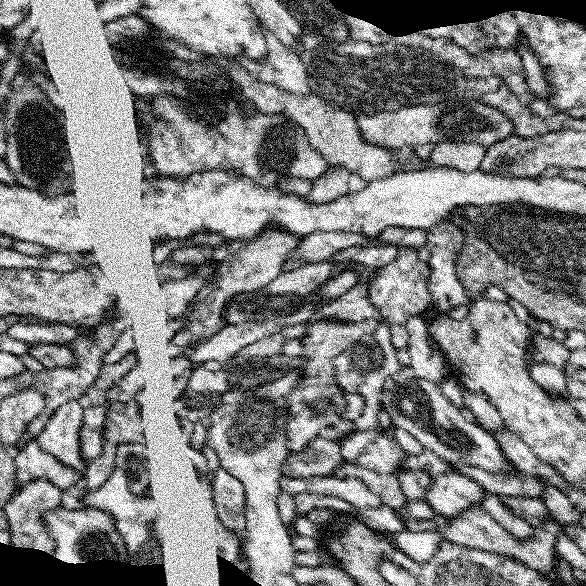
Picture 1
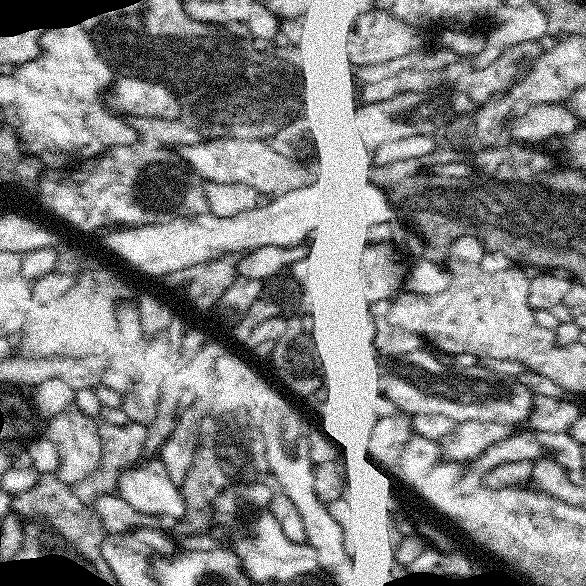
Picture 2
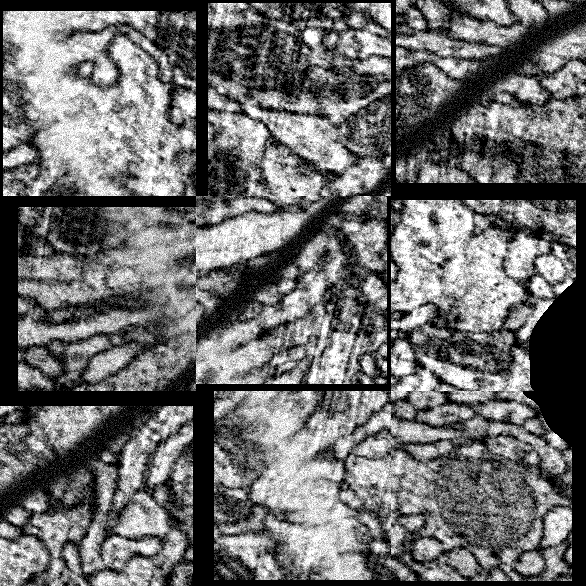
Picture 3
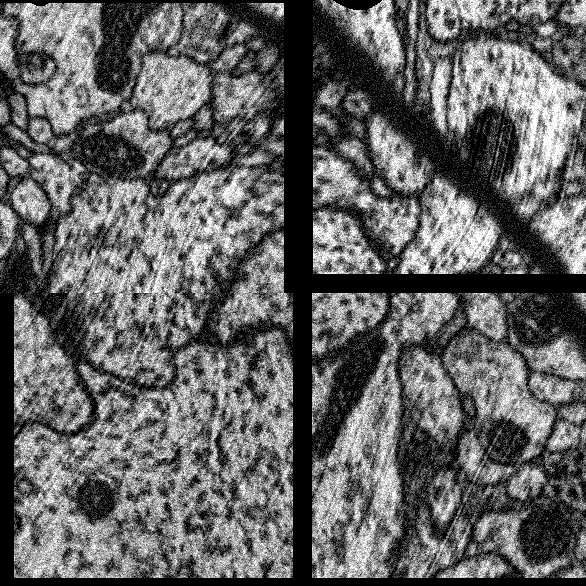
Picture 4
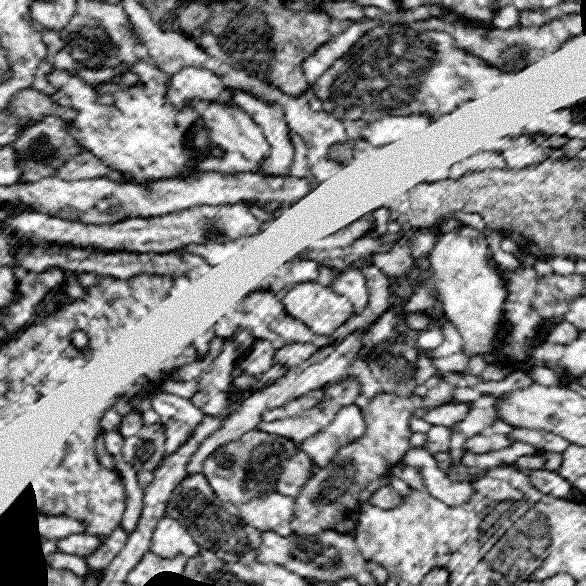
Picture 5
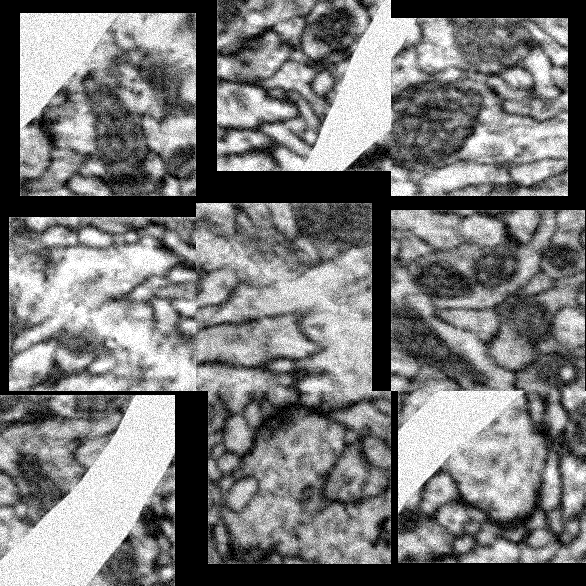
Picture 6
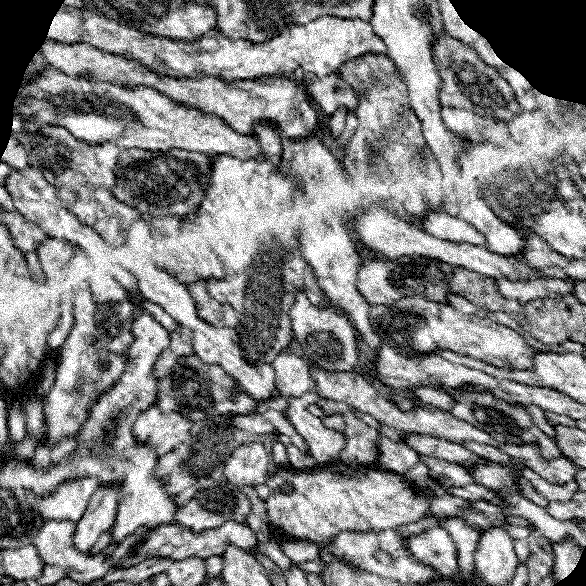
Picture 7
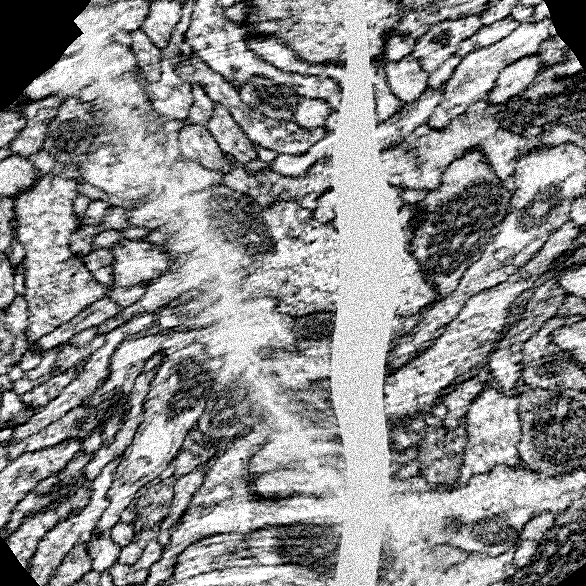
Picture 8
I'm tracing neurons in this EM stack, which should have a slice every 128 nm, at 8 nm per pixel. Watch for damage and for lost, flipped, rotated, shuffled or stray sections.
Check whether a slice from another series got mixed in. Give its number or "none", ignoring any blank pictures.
4

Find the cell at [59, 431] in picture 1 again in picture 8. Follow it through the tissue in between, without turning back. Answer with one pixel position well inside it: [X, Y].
[157, 26]

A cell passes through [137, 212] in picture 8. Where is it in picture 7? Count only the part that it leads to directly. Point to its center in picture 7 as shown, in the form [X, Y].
[256, 424]

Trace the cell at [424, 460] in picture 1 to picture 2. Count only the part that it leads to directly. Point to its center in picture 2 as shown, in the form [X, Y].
[425, 426]

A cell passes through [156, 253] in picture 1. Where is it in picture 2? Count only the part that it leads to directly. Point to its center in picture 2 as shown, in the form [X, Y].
[206, 284]

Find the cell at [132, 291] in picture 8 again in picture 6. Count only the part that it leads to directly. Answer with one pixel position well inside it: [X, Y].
[237, 398]

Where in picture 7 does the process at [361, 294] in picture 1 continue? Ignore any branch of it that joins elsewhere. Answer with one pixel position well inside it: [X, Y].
[208, 310]

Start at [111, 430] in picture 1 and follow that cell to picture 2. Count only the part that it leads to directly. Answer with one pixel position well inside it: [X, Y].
[224, 453]

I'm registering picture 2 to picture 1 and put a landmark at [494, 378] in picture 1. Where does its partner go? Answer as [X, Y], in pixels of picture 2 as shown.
[480, 330]

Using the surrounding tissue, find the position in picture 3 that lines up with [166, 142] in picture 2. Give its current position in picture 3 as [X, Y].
[222, 128]

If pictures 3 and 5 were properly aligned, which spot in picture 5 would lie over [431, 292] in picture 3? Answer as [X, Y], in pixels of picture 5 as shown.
[469, 332]

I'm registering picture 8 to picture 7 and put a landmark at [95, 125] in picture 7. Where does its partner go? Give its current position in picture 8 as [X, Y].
[540, 173]

